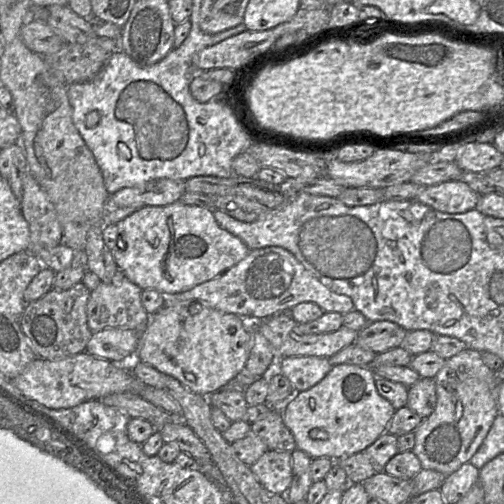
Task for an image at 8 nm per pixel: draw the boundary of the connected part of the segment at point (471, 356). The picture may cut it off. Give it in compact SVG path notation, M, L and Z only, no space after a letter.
M467 348L445 360L434 377L437 403L434 411L414 430L413 453L422 469L449 476L468 463L487 436L496 416L497 384L495 372L487 367L481 352Z

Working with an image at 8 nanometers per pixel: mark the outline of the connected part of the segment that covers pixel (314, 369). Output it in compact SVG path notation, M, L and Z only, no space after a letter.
M317 356L285 357L276 362L277 371L290 381L296 392L312 388L332 369L328 359Z

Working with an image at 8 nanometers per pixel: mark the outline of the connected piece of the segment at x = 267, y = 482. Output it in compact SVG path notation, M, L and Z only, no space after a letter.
M268 450L249 467L265 489L286 495L292 483L291 452Z

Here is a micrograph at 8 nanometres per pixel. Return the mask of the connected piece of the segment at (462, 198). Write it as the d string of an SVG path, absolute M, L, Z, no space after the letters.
M461 180L426 186L416 201L445 213L464 213L476 207L480 195Z

